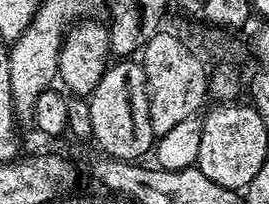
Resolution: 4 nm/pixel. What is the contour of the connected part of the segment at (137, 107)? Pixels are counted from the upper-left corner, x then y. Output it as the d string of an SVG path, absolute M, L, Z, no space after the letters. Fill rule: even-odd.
M122 58L111 63L107 67L104 78L100 80L100 86L88 97L90 101L90 113L92 114L93 143L102 147L105 155L115 160L128 160L131 162L141 161L142 155L149 153L156 143L156 137L152 130L152 122L148 114L150 105L150 91L146 85L146 72L141 63L134 58Z

